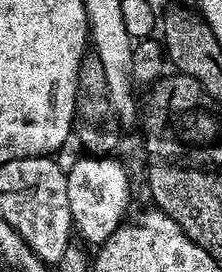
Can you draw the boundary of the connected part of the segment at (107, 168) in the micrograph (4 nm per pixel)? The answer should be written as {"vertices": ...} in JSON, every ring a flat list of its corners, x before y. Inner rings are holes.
{"vertices":[[82,155,66,172,73,228,93,245,104,243,125,222,130,203,130,178,127,166,115,156]]}

